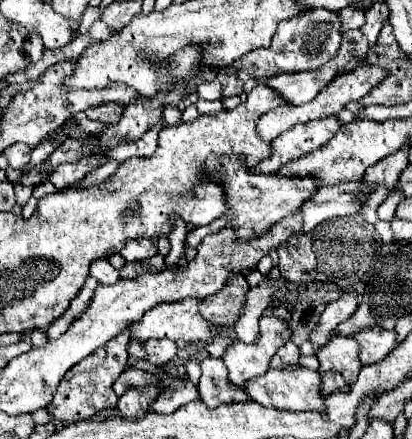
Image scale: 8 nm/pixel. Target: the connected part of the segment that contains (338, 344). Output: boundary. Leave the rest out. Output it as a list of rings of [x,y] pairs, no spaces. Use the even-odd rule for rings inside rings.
[[[334,337],[330,341],[330,347],[318,351],[318,361],[320,361],[318,373],[336,371],[344,377],[348,385],[354,383],[362,367],[358,363],[358,343],[354,343],[352,337]]]

